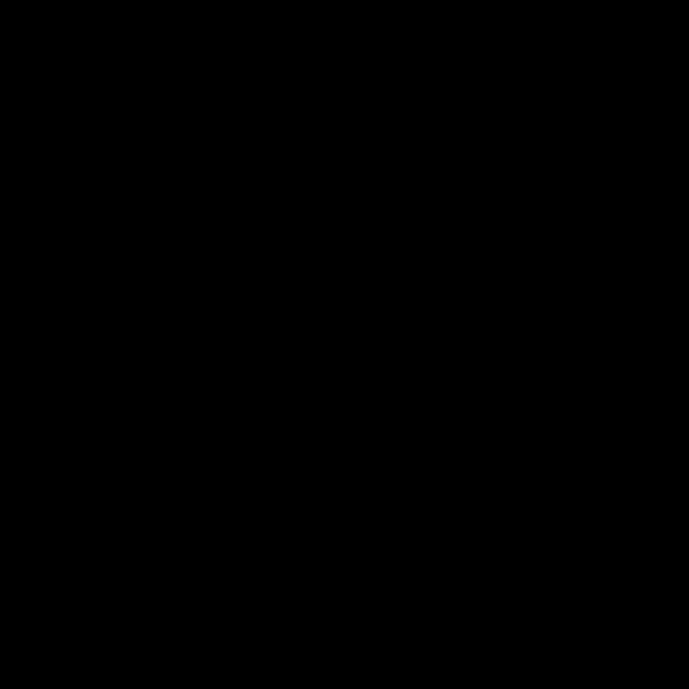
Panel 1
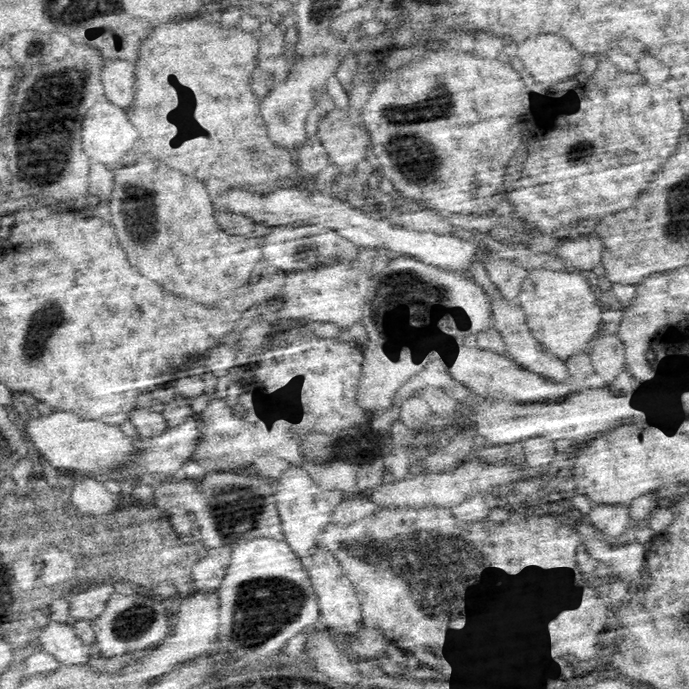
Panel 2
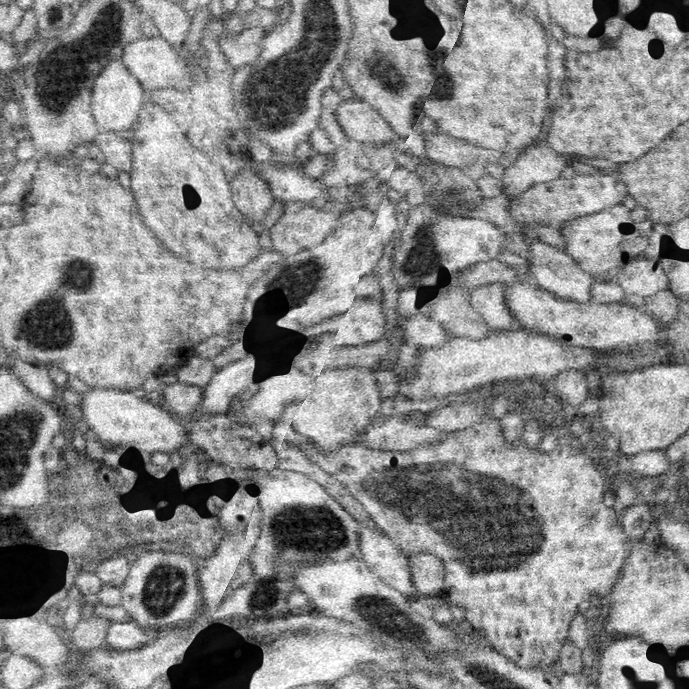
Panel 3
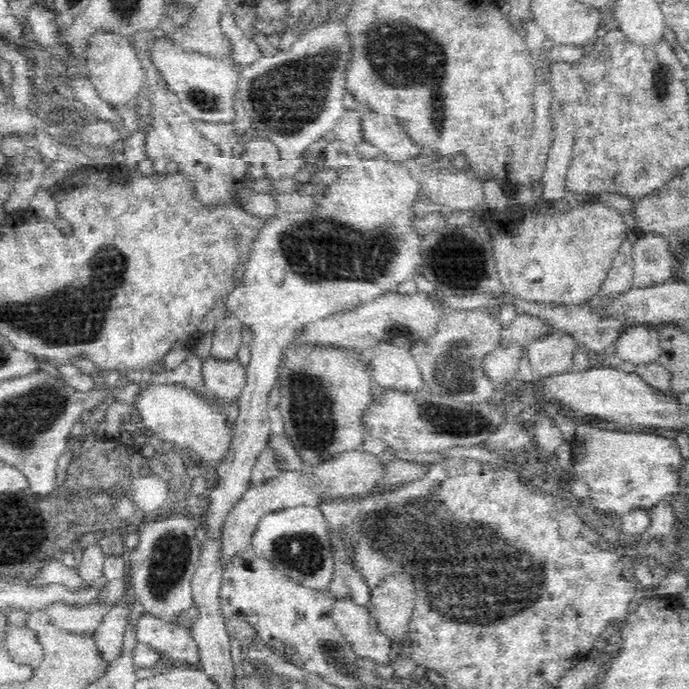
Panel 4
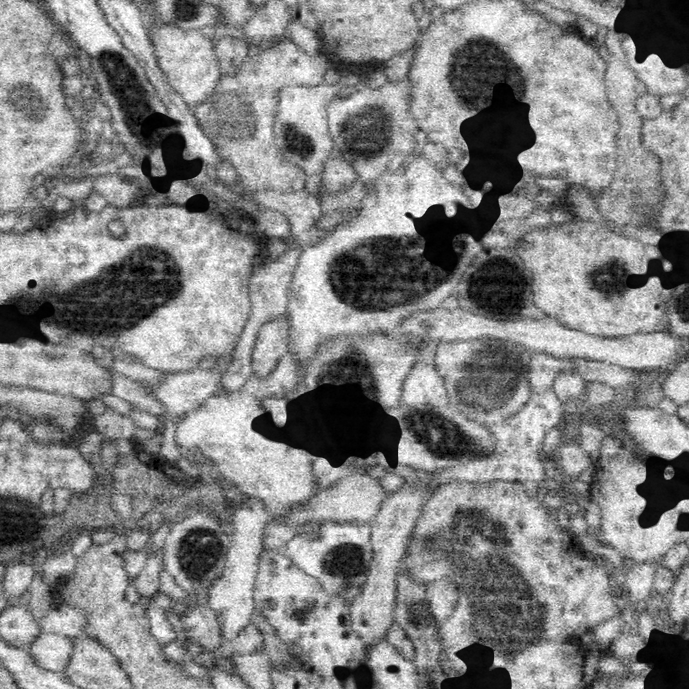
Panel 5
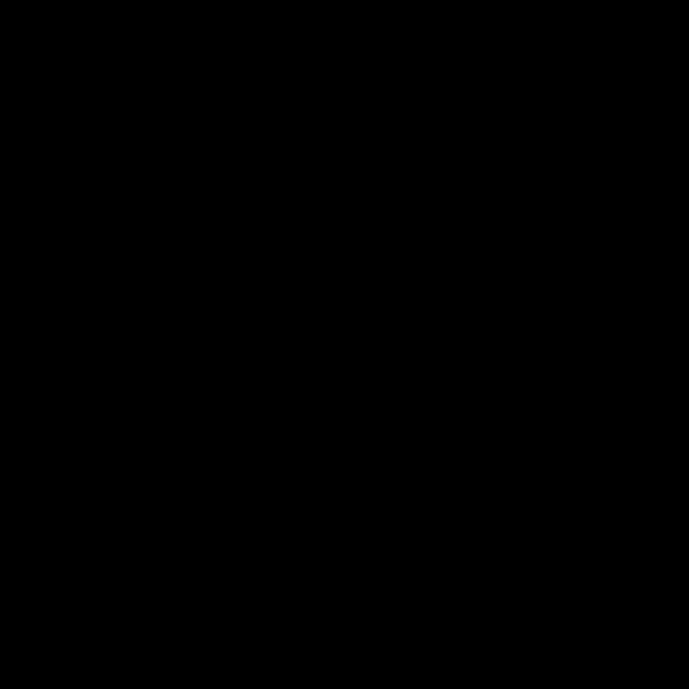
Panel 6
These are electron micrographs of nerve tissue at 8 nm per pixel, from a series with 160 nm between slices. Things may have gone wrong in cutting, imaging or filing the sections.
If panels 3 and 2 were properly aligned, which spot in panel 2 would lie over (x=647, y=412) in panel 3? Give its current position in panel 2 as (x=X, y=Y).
(x=601, y=468)

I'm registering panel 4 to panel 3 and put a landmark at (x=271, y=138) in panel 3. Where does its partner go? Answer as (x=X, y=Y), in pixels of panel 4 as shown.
(x=286, y=128)

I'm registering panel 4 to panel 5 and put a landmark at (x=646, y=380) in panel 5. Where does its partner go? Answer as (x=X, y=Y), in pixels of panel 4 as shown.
(x=605, y=338)

